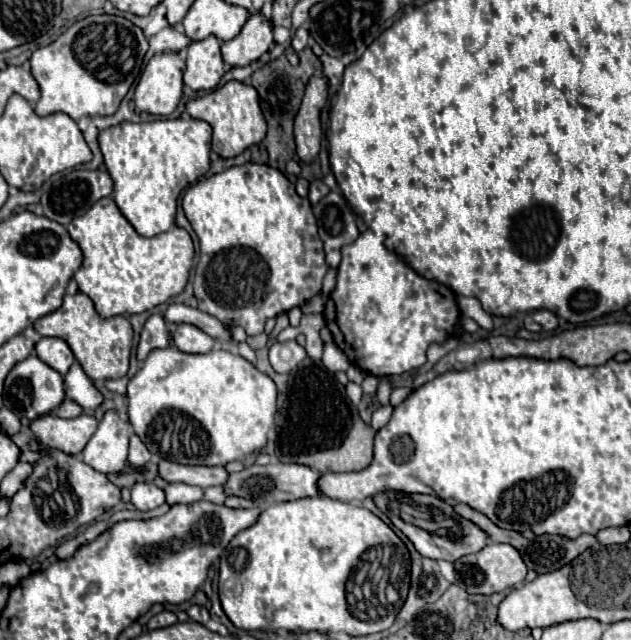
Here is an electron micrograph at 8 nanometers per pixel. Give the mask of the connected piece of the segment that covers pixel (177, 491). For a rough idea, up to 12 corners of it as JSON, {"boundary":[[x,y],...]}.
{"boundary":[[167,484],[165,500],[191,504],[203,498],[203,490],[191,484]]}

